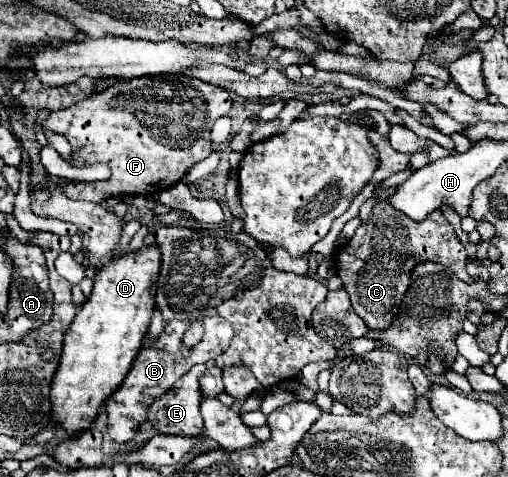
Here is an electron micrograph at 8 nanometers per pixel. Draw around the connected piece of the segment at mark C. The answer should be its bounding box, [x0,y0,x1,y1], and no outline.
[334,196,474,328]

